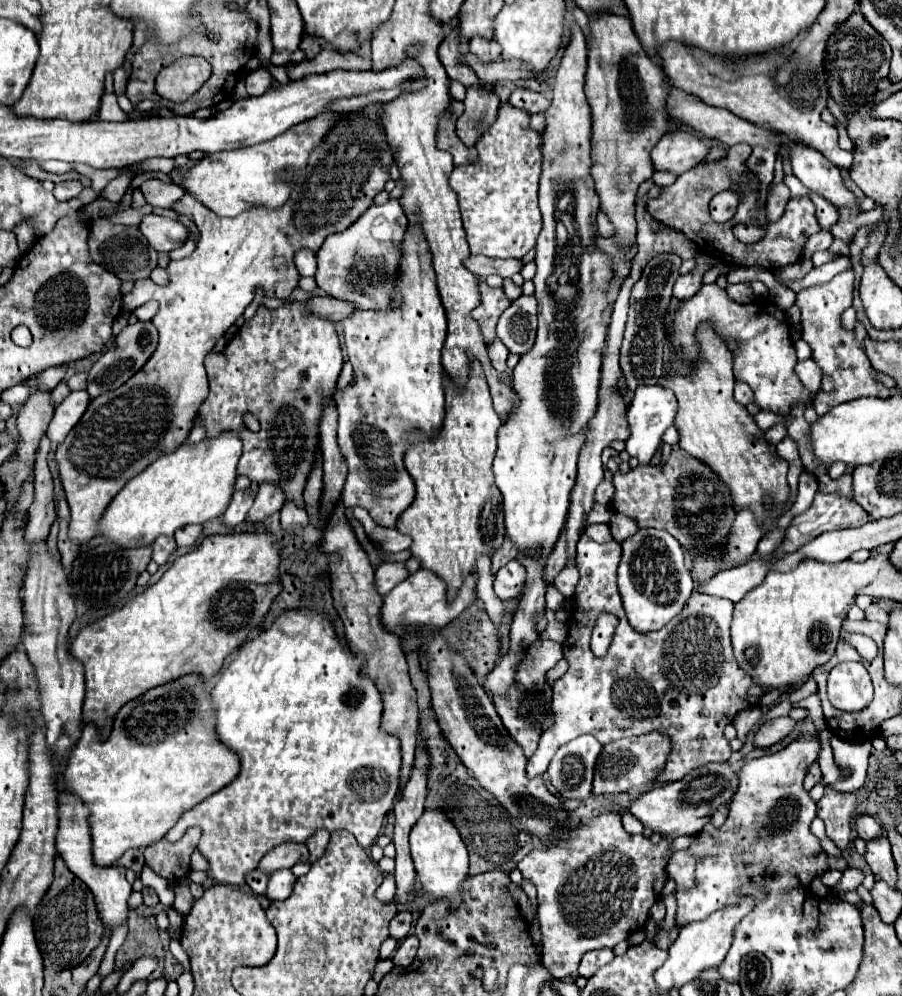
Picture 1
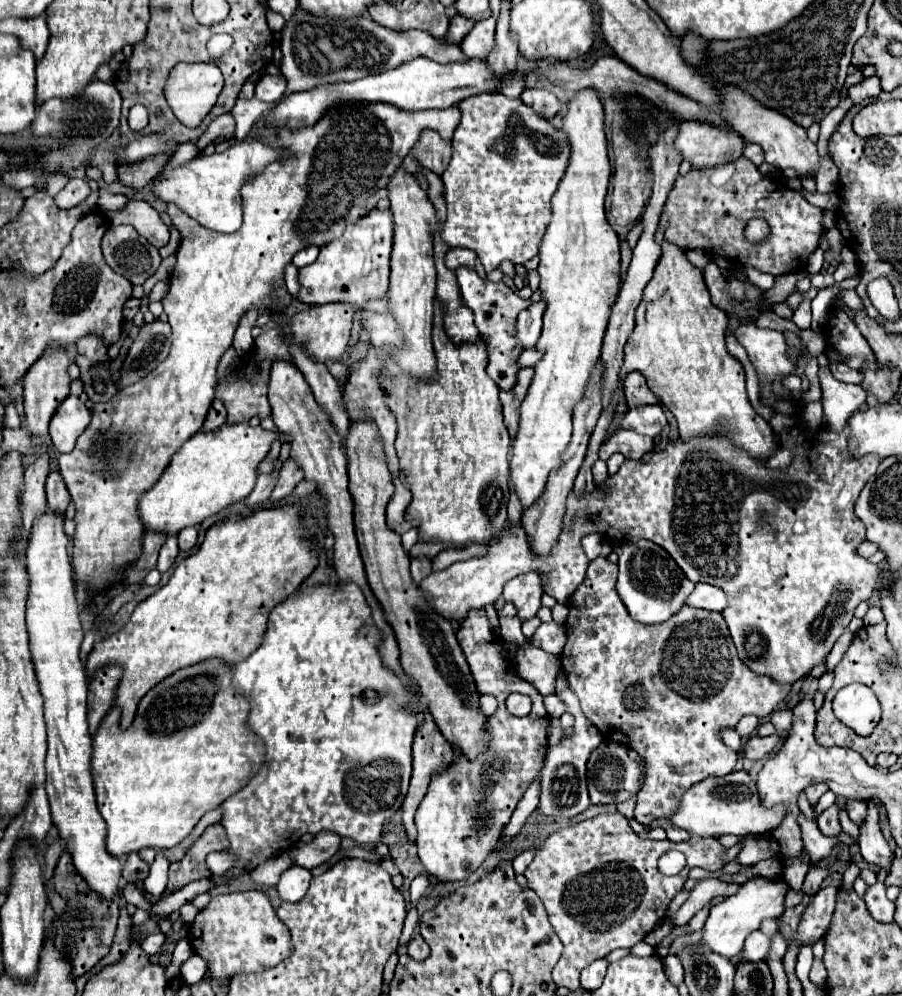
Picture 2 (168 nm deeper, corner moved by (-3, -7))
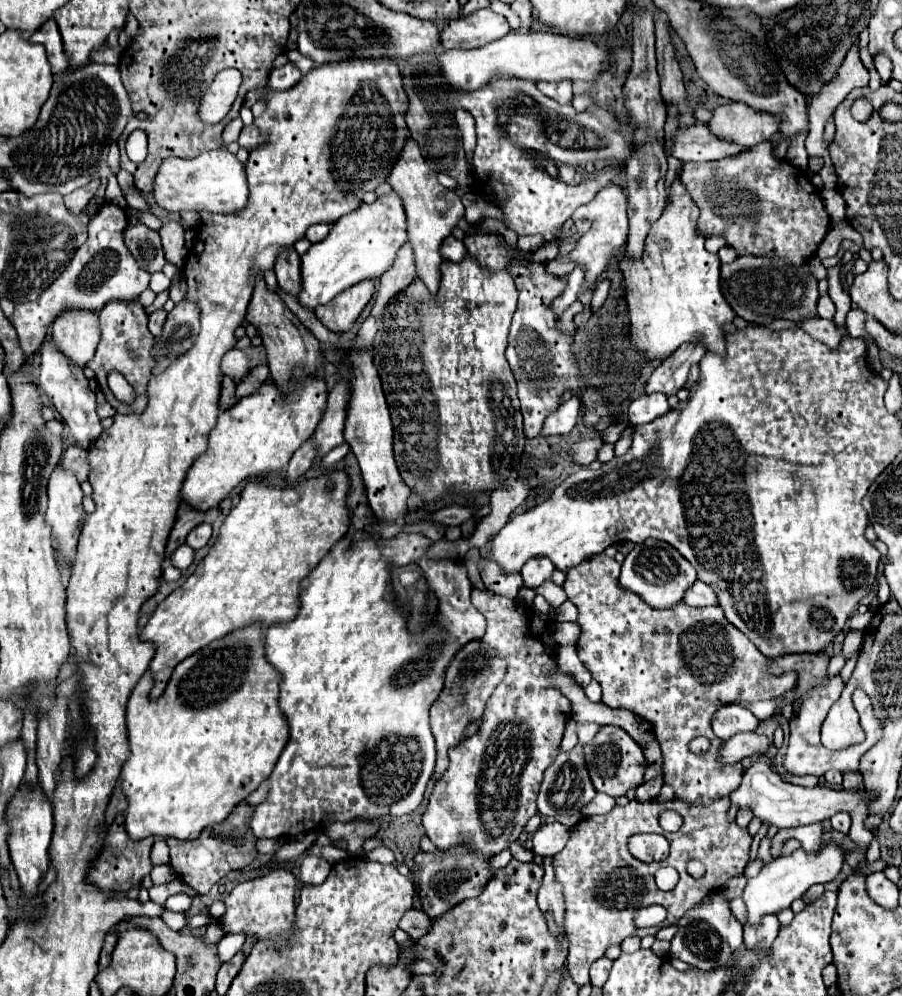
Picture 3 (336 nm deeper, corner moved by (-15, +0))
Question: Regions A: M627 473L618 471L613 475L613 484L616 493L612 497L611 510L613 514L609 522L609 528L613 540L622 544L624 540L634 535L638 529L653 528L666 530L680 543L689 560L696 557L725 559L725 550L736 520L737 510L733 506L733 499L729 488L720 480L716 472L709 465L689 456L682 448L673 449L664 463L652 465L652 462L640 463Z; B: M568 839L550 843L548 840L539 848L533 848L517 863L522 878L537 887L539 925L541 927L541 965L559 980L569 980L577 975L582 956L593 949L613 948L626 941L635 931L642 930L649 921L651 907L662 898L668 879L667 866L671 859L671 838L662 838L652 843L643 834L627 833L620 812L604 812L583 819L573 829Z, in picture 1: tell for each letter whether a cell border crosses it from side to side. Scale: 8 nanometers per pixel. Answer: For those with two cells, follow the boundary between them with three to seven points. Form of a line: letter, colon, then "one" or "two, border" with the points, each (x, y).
A: two, border (613, 512), (617, 511), (625, 514), (638, 528)
B: one

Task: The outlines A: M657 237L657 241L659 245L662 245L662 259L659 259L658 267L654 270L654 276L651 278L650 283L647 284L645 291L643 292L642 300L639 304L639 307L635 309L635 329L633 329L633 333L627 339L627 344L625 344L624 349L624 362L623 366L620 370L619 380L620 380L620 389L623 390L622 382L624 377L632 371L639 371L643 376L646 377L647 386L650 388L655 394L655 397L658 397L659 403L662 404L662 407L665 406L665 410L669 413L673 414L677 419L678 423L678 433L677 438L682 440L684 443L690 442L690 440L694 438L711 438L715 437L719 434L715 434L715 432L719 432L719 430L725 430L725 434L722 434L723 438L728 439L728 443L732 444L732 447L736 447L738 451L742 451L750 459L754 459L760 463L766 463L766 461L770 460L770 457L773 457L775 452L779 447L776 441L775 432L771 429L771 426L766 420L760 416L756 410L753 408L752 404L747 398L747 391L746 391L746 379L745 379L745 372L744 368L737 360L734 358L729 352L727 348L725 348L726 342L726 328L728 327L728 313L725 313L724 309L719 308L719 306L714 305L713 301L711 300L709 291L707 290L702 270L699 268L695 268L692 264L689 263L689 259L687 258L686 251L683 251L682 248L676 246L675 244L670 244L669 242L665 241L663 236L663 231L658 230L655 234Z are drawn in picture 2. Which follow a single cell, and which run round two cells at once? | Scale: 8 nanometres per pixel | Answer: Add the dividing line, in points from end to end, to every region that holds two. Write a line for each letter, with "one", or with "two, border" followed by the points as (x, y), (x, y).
A: one

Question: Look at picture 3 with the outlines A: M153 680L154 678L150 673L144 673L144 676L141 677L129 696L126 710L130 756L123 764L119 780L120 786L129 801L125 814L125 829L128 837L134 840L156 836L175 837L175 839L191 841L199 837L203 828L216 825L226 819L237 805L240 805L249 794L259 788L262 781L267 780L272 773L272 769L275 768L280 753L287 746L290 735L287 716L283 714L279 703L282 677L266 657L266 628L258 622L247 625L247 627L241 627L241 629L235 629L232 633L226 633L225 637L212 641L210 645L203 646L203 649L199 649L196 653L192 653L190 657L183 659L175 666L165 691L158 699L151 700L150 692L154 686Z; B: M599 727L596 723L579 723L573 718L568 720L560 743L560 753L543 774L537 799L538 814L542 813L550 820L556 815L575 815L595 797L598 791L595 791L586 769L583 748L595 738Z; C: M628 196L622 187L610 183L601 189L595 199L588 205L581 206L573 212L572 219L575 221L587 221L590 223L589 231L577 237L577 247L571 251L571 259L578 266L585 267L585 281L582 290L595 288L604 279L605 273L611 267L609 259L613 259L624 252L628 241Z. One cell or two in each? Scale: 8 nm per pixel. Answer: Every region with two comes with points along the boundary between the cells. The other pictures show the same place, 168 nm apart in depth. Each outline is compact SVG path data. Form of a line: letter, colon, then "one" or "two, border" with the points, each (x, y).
A: one
B: two, border (576, 722), (575, 735), (577, 743), (571, 750), (560, 751)
C: one

